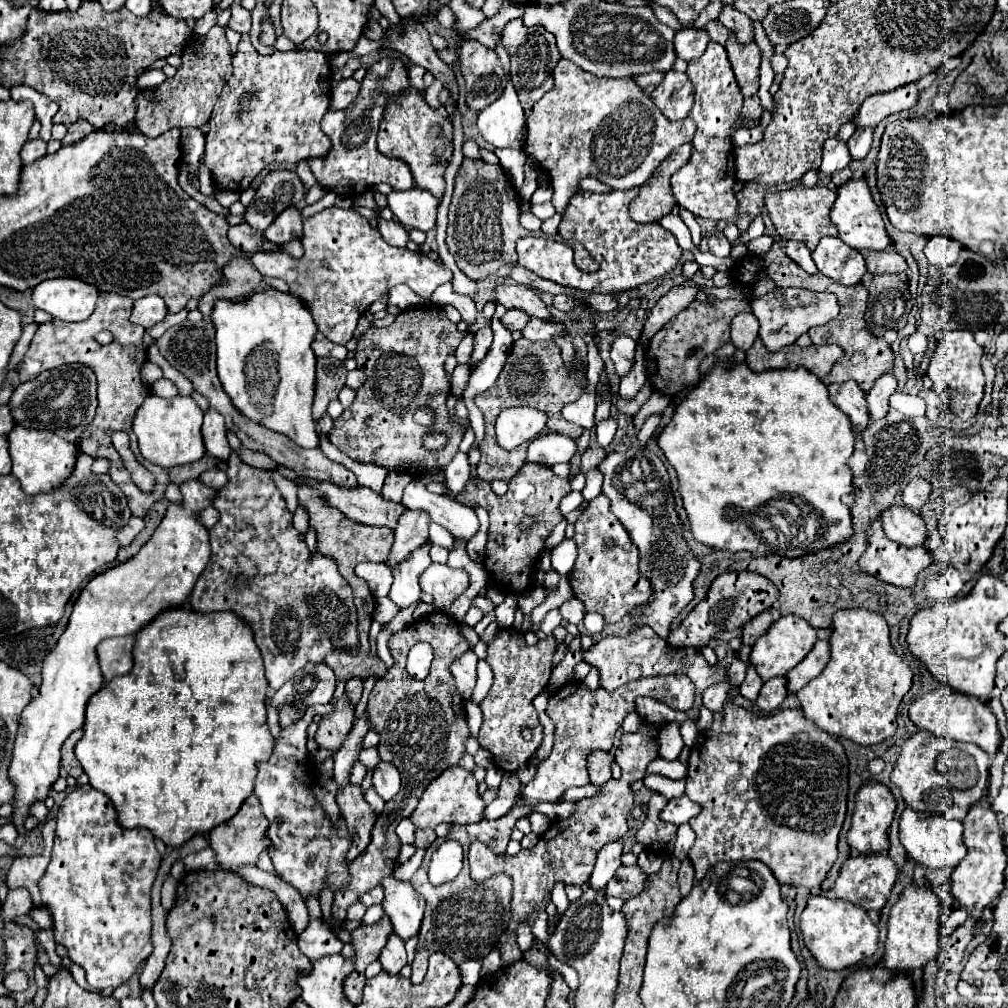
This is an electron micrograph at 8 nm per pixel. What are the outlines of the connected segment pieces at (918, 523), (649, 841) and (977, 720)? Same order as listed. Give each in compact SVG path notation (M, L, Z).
M888 507L882 511L882 529L886 537L904 547L924 545L926 541L926 527L918 513L906 507Z
M652 795L650 803L648 803L648 813L646 819L642 823L642 827L636 833L636 841L644 845L644 849L648 851L656 851L662 853L668 845L668 841L676 841L676 825L670 823L662 823L658 819L658 813L664 809L664 805L668 803L668 799L664 795Z
M936 689L936 691L930 691L930 693L918 697L912 703L908 715L918 729L930 731L930 733L934 733L938 737L946 737L946 739L970 741L988 753L998 751L1000 733L998 733L996 717L990 711L990 707L986 703L982 703L978 697L970 697L970 695L964 695L958 691L948 691L948 689Z

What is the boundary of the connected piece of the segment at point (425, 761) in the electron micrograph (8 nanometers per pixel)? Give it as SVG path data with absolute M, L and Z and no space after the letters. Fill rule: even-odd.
M432 613L414 621L404 631L392 635L388 647L396 663L380 681L376 681L368 699L366 715L370 721L370 729L374 729L380 735L380 759L396 765L402 771L402 789L394 799L386 803L382 815L376 819L370 845L358 859L354 859L348 865L350 885L346 885L346 889L334 891L332 923L324 921L328 929L334 929L336 925L344 923L348 907L354 905L362 893L374 889L374 885L378 885L380 879L392 871L392 863L400 853L400 839L394 833L396 825L404 817L410 817L422 791L430 785L430 781L434 781L434 777L438 777L438 773L442 773L450 765L458 765L460 757L466 753L466 739L470 737L464 715L464 699L456 689L454 675L450 673L450 665L468 651L468 643L458 633L456 621L446 613ZM418 641L426 641L434 649L430 675L424 681L412 679L406 671L408 651Z

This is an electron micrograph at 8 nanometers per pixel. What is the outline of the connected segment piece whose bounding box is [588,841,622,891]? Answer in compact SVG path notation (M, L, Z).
M618 841L614 843L606 843L600 851L598 851L598 857L596 857L596 865L594 865L594 871L590 875L590 887L592 889L604 889L606 883L610 881L610 877L614 877L614 873L618 871L618 867L622 865L620 863L620 855L622 855L622 845Z

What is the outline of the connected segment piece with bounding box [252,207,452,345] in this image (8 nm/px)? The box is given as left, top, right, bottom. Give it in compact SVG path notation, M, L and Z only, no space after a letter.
M328 207L304 219L302 245L304 255L300 259L284 251L254 253L254 267L264 277L282 277L288 283L290 293L306 301L326 339L338 345L346 345L352 339L358 319L394 285L404 283L422 299L430 299L438 285L452 279L446 265L430 261L424 253L388 245L380 231L352 209Z

